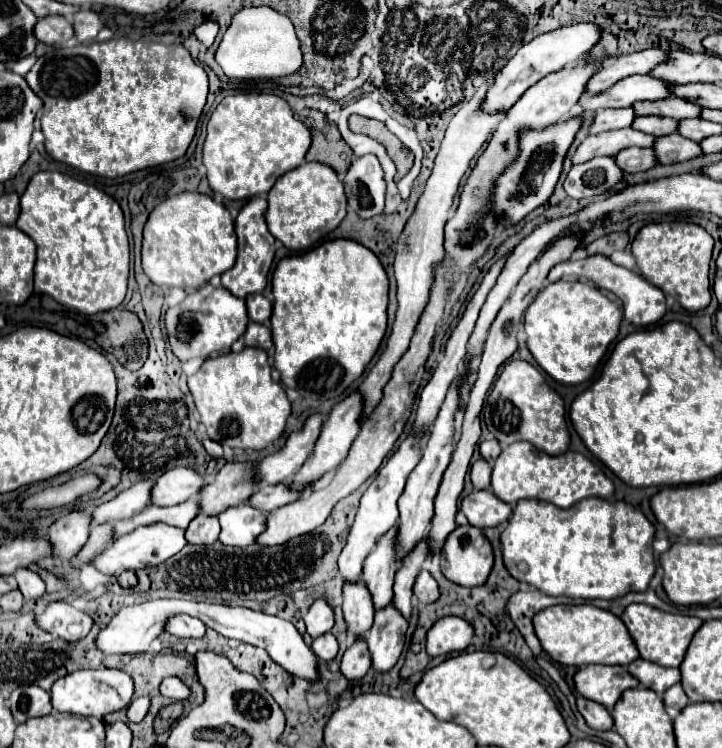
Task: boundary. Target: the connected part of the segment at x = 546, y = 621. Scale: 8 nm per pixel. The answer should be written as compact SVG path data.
M592 604L578 606L550 606L540 610L534 618L534 632L542 644L542 650L560 664L586 666L586 664L620 664L628 666L638 658L638 650L624 626L624 622Z

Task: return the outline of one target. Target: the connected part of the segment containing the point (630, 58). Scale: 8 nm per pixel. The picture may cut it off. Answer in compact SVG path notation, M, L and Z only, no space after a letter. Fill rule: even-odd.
M642 50L642 52L634 52L634 54L626 54L626 56L616 56L616 58L608 58L602 62L600 70L596 70L596 74L592 74L592 78L588 80L586 90L590 94L600 94L604 90L608 90L612 84L616 84L618 80L626 78L626 76L634 76L634 74L650 74L652 68L660 62L666 60L666 52L662 50Z

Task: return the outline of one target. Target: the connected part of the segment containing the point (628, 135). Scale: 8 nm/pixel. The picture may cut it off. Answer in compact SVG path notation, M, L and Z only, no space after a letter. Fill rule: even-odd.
M622 128L622 130L610 130L604 134L588 136L574 152L572 164L582 164L588 162L596 156L614 156L624 148L650 148L654 144L654 136L632 130L632 128Z

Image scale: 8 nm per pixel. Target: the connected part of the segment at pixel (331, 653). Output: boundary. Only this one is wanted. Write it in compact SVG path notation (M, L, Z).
M326 632L318 638L314 638L312 642L312 652L320 658L320 660L334 660L334 656L338 654L338 642L334 638L332 632Z

